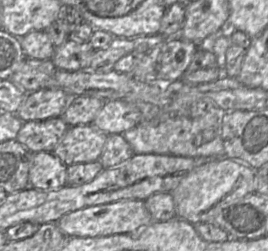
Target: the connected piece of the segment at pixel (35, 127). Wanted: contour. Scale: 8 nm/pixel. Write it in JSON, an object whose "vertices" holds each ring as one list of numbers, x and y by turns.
{"vertices":[[61,117,24,122,16,140,31,153,52,152,69,126]]}

